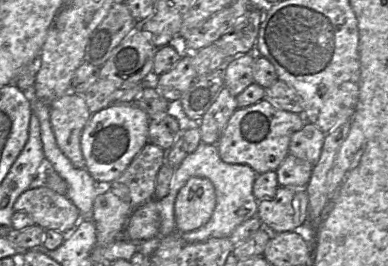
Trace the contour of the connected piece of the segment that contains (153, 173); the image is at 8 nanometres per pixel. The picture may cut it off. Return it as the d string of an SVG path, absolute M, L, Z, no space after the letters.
M147 142L126 170L109 184L109 190L134 208L153 199L157 174L165 163L166 152Z

